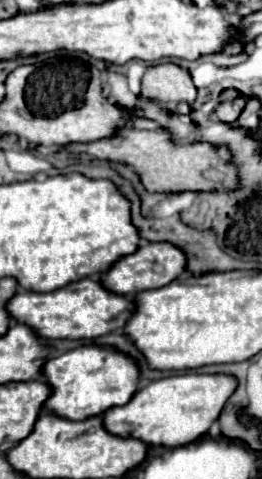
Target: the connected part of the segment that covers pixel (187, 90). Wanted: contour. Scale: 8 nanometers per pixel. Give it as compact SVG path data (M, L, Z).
M163 63L147 67L143 75L141 95L157 103L193 103L197 89L191 81L189 71L175 63Z

